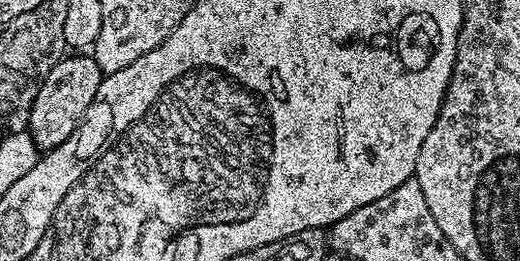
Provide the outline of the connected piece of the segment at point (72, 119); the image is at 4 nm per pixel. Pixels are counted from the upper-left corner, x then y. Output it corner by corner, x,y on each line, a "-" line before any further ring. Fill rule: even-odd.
81,52
62,58
59,64
55,64
55,68
51,68
51,72
47,72
47,80
43,80
27,111
27,133
33,138
38,151
55,149
63,144
63,140
67,140
67,136
71,136
71,132
77,130
79,123
85,119
87,108
91,108
91,104
95,102
95,92
99,92
102,77
99,64
95,64
93,57

